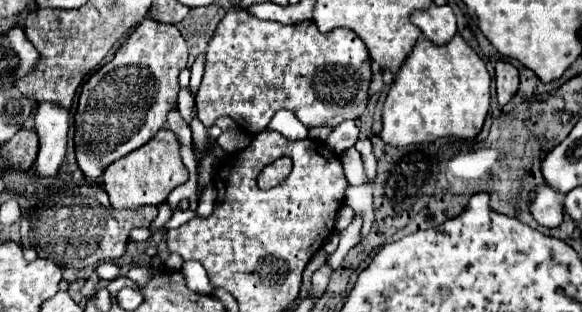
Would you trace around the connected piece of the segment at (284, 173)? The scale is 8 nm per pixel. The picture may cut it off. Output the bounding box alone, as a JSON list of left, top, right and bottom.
[258,157,292,190]

